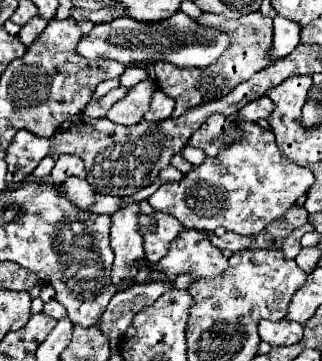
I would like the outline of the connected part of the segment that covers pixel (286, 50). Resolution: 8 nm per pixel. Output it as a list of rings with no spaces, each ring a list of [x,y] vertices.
[[[275,17],[273,19],[273,45],[269,55],[273,59],[281,59],[289,55],[297,45],[299,45],[299,33],[301,27],[285,17]]]

